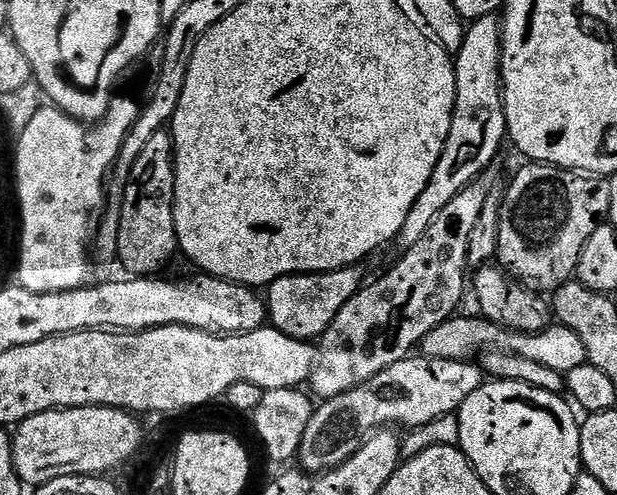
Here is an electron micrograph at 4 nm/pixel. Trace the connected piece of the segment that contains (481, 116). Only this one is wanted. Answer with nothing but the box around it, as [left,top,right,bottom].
[394,17,508,252]

